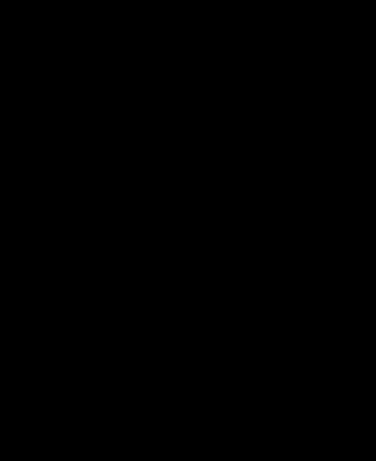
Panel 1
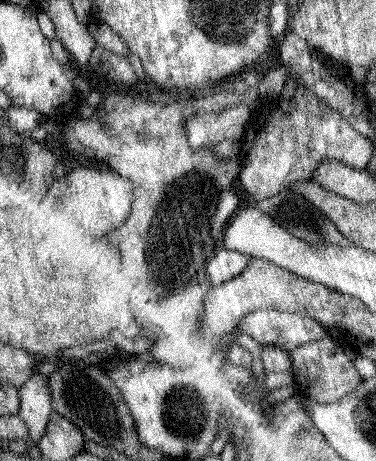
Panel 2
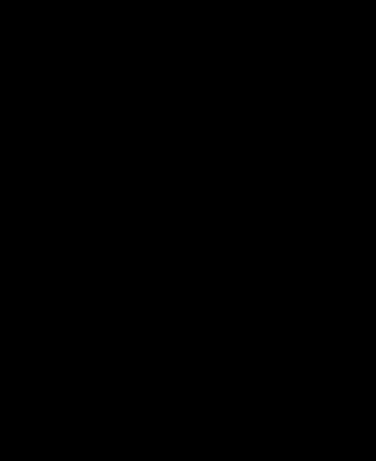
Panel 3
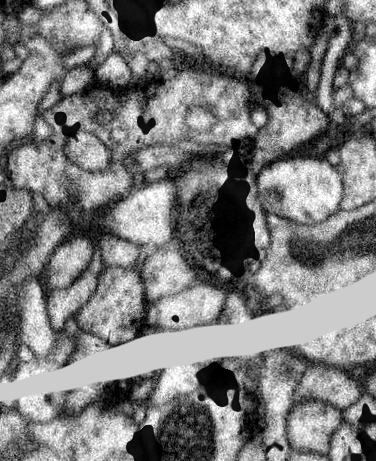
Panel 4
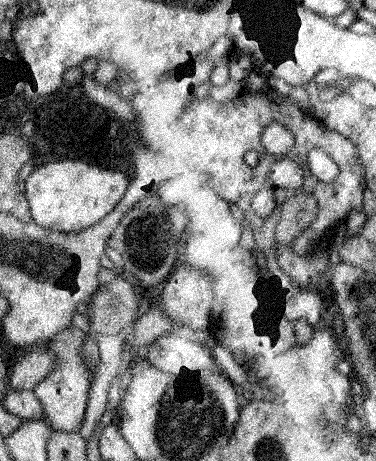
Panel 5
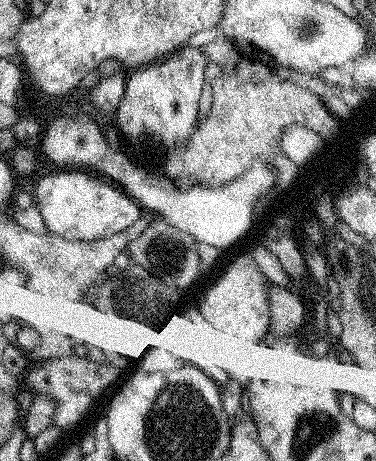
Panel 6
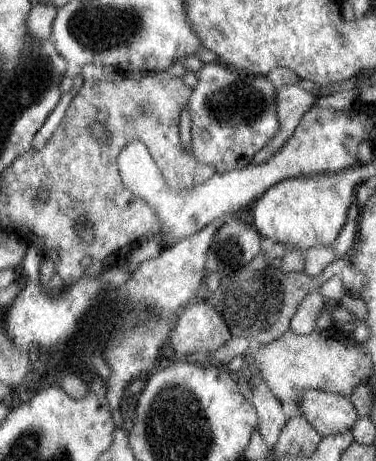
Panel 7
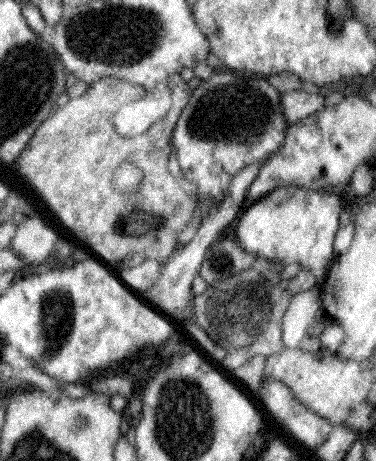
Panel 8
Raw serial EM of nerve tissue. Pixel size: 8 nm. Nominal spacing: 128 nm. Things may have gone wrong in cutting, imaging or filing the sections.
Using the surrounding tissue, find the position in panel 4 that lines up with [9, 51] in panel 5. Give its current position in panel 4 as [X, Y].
[368, 59]

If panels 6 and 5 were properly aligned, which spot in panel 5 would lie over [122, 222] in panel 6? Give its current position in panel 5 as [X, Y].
[104, 210]

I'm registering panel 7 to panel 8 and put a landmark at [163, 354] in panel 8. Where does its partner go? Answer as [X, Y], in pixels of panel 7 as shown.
[153, 365]

